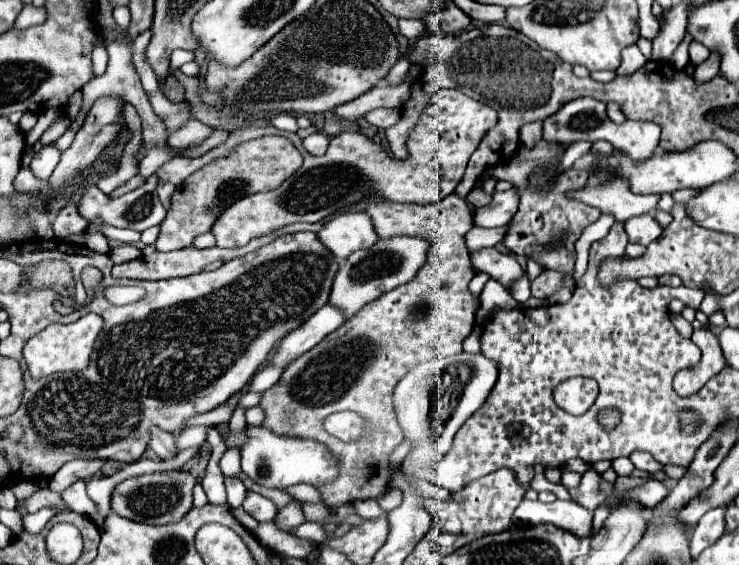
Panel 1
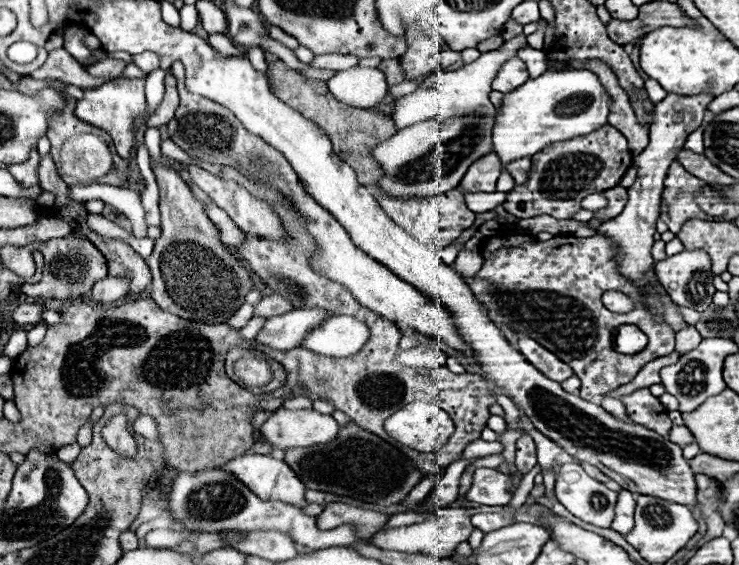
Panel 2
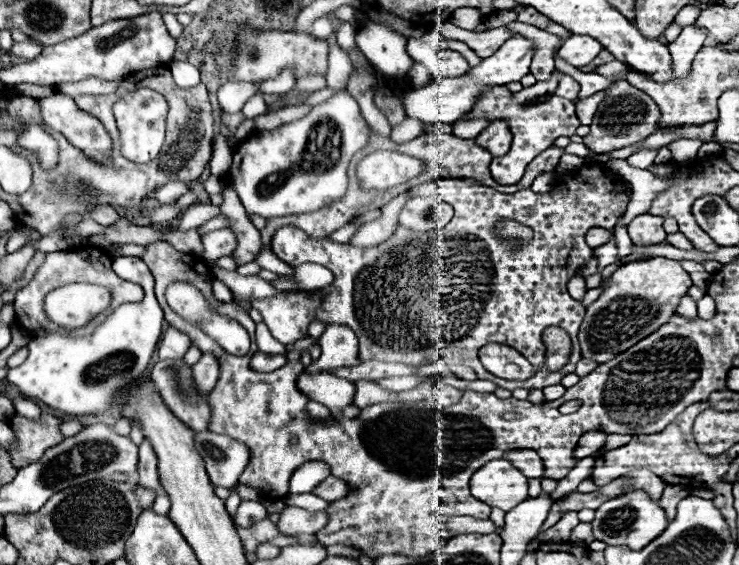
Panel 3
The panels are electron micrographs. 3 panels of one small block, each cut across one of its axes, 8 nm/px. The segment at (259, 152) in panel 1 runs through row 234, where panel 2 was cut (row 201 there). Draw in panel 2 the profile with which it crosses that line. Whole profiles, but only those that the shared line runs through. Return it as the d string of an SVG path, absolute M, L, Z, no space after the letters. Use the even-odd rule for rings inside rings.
M164 156L156 162L154 174L160 188L160 214L162 214L162 234L154 242L154 252L148 258L148 266L152 270L152 284L150 294L154 302L166 310L172 312L184 320L192 322L204 322L204 324L222 324L228 322L228 318L244 304L244 296L252 290L250 274L242 266L240 260L236 260L228 248L220 242L216 226L206 216L204 206L192 196L186 182L168 166L164 166Z

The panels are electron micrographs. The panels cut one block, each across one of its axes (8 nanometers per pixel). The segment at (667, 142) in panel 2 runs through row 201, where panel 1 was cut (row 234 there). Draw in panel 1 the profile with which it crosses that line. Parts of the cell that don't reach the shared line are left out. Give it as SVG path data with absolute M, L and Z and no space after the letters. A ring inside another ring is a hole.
M642 214L642 216L630 218L624 224L624 228L626 228L626 234L628 234L630 242L644 244L644 246L648 246L650 242L654 242L662 234L662 226L654 220L652 214Z

